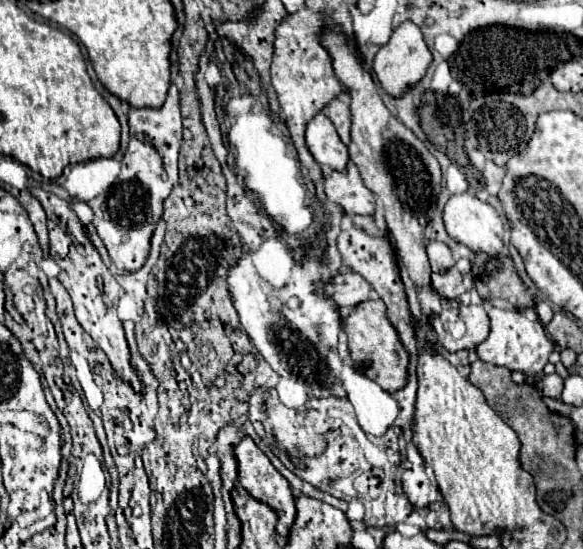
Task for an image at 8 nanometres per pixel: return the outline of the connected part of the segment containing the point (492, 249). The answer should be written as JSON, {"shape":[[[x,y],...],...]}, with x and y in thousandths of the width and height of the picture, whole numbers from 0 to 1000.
{"shape":[[[811,352],[774,355],[760,381],[760,406],[763,406],[767,424],[777,435],[784,435],[787,443],[801,446],[808,457],[828,457],[835,464],[856,464],[863,457],[863,439],[859,439],[863,403],[859,403],[859,395],[839,370],[822,366]]]}

